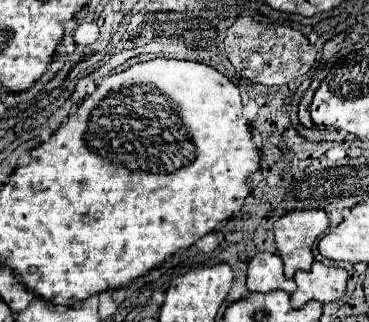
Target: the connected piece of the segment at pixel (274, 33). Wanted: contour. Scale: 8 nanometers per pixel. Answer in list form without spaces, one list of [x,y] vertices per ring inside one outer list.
[[[240,17],[228,29],[224,39],[224,51],[228,53],[230,63],[242,77],[270,87],[298,79],[300,75],[308,73],[316,61],[316,49],[300,31],[274,23],[264,25],[254,21],[252,17]]]

